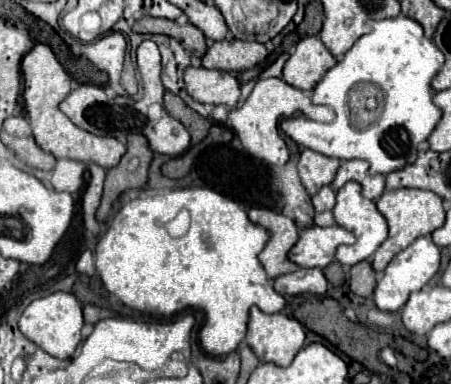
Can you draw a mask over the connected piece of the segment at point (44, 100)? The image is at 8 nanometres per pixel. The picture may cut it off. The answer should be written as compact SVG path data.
M36 44L24 58L22 58L22 90L25 108L30 116L32 132L36 138L36 144L54 154L56 158L72 158L78 162L94 162L104 168L112 168L120 162L120 158L126 152L126 146L118 138L104 138L94 136L76 124L72 124L60 110L58 104L68 96L70 92L70 76L58 62L50 46Z

